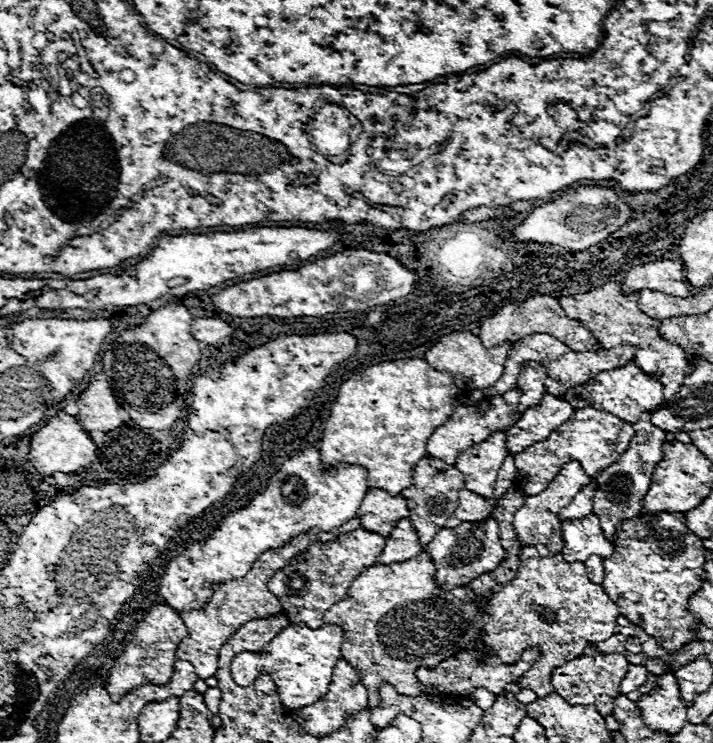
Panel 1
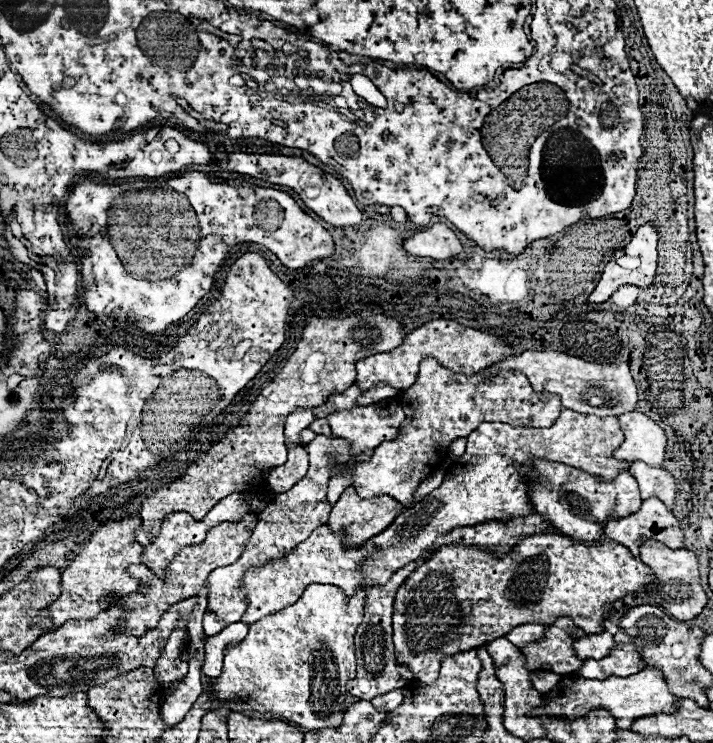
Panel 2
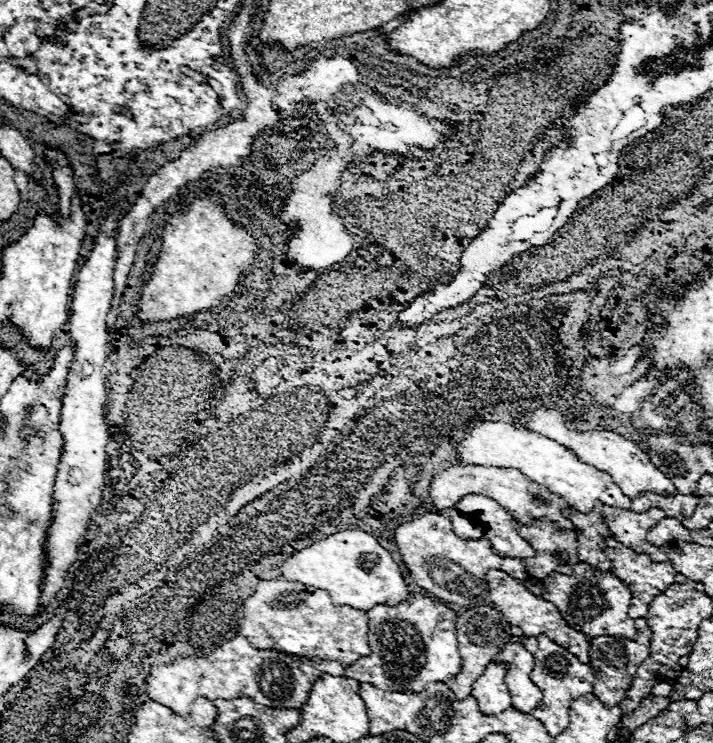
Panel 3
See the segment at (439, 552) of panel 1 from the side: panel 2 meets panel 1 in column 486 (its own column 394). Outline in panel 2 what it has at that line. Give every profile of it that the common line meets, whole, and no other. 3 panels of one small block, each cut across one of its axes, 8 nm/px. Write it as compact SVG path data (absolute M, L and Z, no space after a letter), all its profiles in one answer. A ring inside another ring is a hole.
M566 408L550 428L514 428L502 422L482 422L482 426L468 436L466 452L454 460L442 486L430 492L422 502L402 510L394 518L392 526L370 538L358 550L342 550L344 534L332 532L324 524L318 526L308 540L296 546L292 554L274 558L264 566L248 568L244 574L248 608L242 622L252 624L268 614L282 610L284 606L292 606L292 602L300 598L308 584L334 584L340 586L348 596L354 594L358 586L372 588L376 584L384 584L396 570L404 568L408 562L420 558L422 552L430 550L432 542L448 530L460 526L476 526L476 522L508 522L512 518L536 514L528 496L528 482L518 472L516 464L530 464L532 458L542 458L576 466L610 482L616 478L616 474L620 474L620 470L630 468L630 462L620 462L614 458L614 450L620 446L620 442L624 442L624 434L618 418L598 418Z

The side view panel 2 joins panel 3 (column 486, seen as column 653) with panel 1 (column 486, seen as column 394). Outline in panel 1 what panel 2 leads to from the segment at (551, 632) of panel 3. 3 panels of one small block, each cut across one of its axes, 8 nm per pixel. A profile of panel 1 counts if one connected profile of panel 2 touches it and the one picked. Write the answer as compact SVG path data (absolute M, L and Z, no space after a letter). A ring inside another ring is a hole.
M526 546L520 554L518 574L512 582L500 584L492 588L488 594L488 600L484 608L476 606L476 594L468 586L456 586L452 590L442 590L434 580L434 560L426 550L422 550L414 560L410 562L394 562L392 566L370 566L368 570L362 570L352 586L346 592L346 598L334 604L328 614L324 614L326 624L336 624L344 628L344 658L362 674L362 684L368 690L368 706L374 708L378 704L378 692L376 686L380 682L392 684L400 694L406 696L430 696L422 694L420 682L416 678L418 666L438 666L446 658L454 656L458 650L474 648L476 642L484 642L488 652L504 660L506 664L514 664L520 654L528 646L540 646L542 656L520 678L520 688L530 688L538 694L538 698L544 698L554 692L552 686L552 670L556 666L562 666L568 660L578 658L588 642L602 642L614 634L616 618L618 618L618 606L610 600L606 590L600 584L590 582L586 568L582 562L566 562L562 554L556 554L552 558L542 558L534 546ZM346 642L366 642L366 644L352 644L350 656Z

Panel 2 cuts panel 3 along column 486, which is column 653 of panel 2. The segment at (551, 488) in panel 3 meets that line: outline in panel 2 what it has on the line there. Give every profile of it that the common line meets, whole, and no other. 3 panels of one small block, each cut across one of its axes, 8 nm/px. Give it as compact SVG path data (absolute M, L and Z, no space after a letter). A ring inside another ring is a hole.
M640 412L622 414L618 420L626 440L616 450L616 458L628 462L642 460L650 466L662 466L666 456L666 432Z

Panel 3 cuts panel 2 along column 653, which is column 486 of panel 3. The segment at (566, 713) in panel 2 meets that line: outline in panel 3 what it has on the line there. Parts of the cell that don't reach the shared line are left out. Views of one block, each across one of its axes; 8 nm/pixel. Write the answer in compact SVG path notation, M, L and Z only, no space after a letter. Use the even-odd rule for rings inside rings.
M490 664L472 686L472 696L476 698L480 710L488 716L500 714L510 708L510 692L508 686L504 684L504 674L506 674L504 666Z

